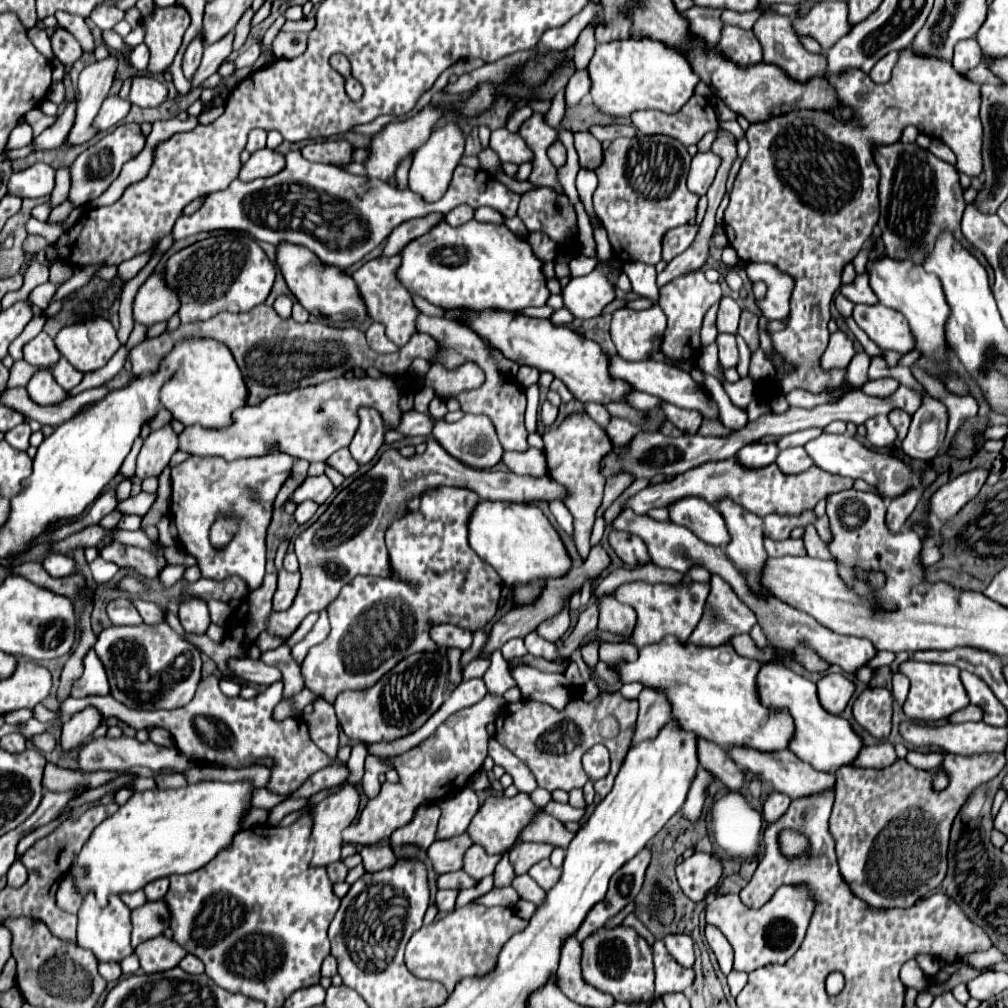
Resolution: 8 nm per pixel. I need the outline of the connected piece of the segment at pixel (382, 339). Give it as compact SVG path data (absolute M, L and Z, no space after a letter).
M372 323L368 327L368 331L366 331L366 339L368 339L370 347L374 351L378 351L378 353L394 353L394 351L398 351L398 347L386 337L382 323Z

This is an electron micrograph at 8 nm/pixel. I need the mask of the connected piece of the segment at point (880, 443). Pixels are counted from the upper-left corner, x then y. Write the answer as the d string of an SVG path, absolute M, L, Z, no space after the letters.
M878 415L876 419L870 419L870 423L866 423L868 435L866 439L874 445L874 447L888 447L896 441L896 431L890 425L886 415Z

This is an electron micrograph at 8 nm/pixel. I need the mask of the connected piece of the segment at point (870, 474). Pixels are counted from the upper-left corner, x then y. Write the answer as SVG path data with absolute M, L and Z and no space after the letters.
M822 433L820 437L808 441L804 445L808 457L812 459L812 463L832 475L840 475L840 477L852 477L852 479L864 479L866 483L878 487L880 493L884 493L888 499L902 495L912 483L914 483L914 471L902 463L900 459L888 455L888 453L878 453L872 451L868 447L864 447L858 439L848 437L848 435L830 435L830 433Z

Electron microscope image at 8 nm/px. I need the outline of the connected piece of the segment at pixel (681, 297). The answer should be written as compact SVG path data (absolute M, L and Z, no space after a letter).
M702 271L682 275L682 277L666 283L664 287L660 287L658 305L662 307L662 311L668 317L668 325L662 335L662 343L660 343L660 353L664 355L664 363L670 363L670 365L678 363L678 361L682 363L682 361L690 359L692 355L700 353L702 319L704 319L706 311L720 299L722 299L720 285L706 281Z

